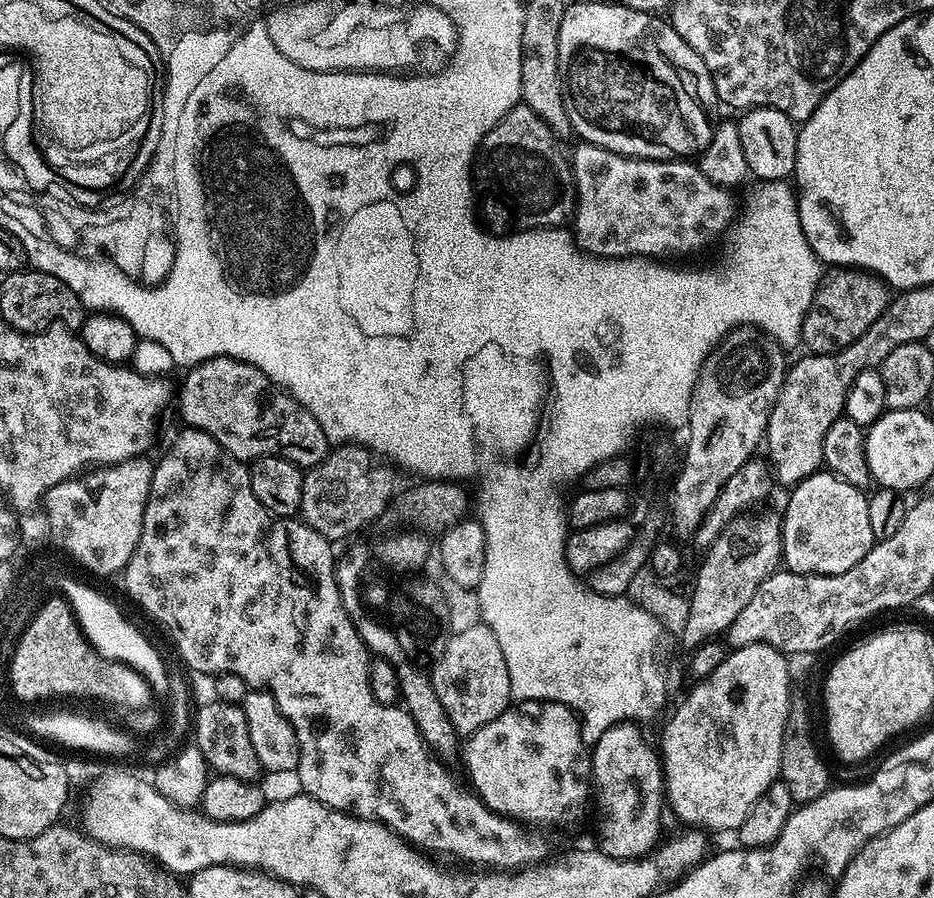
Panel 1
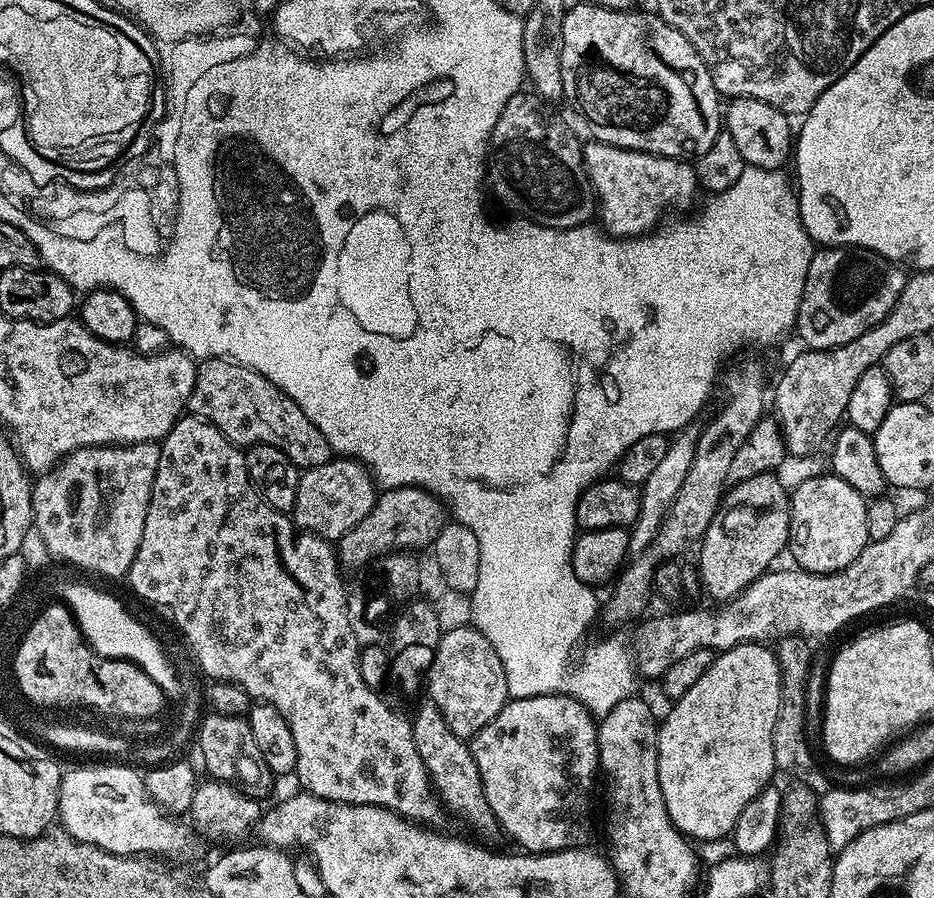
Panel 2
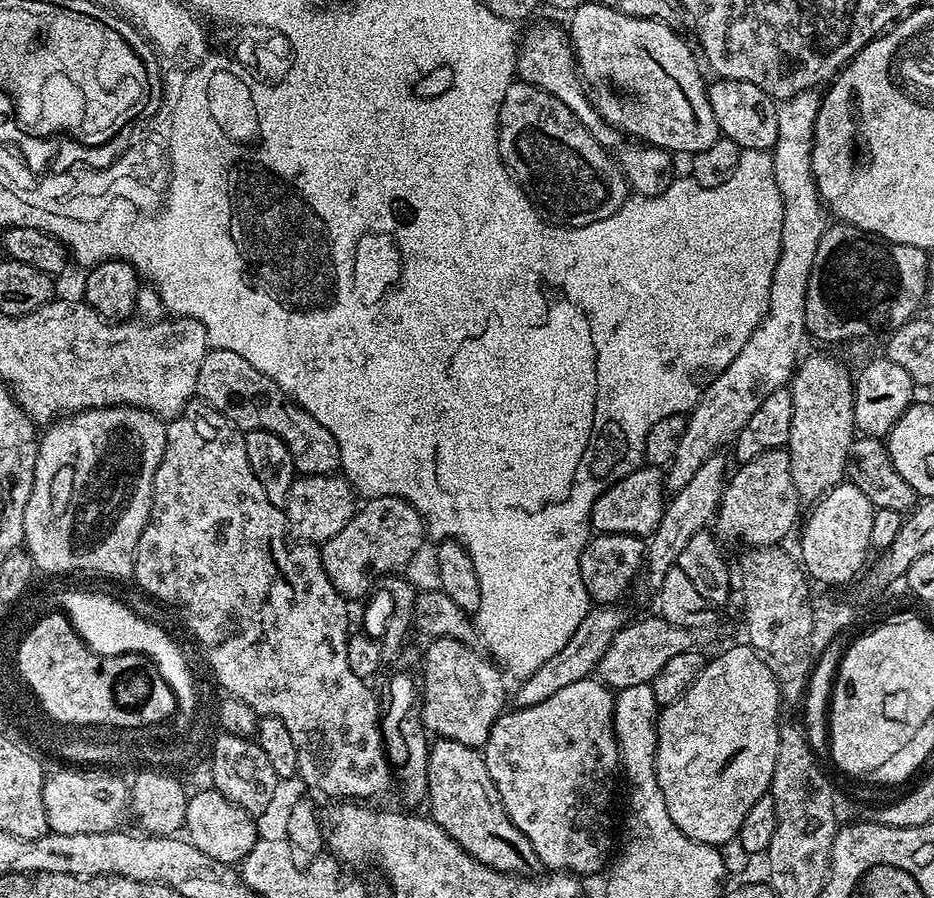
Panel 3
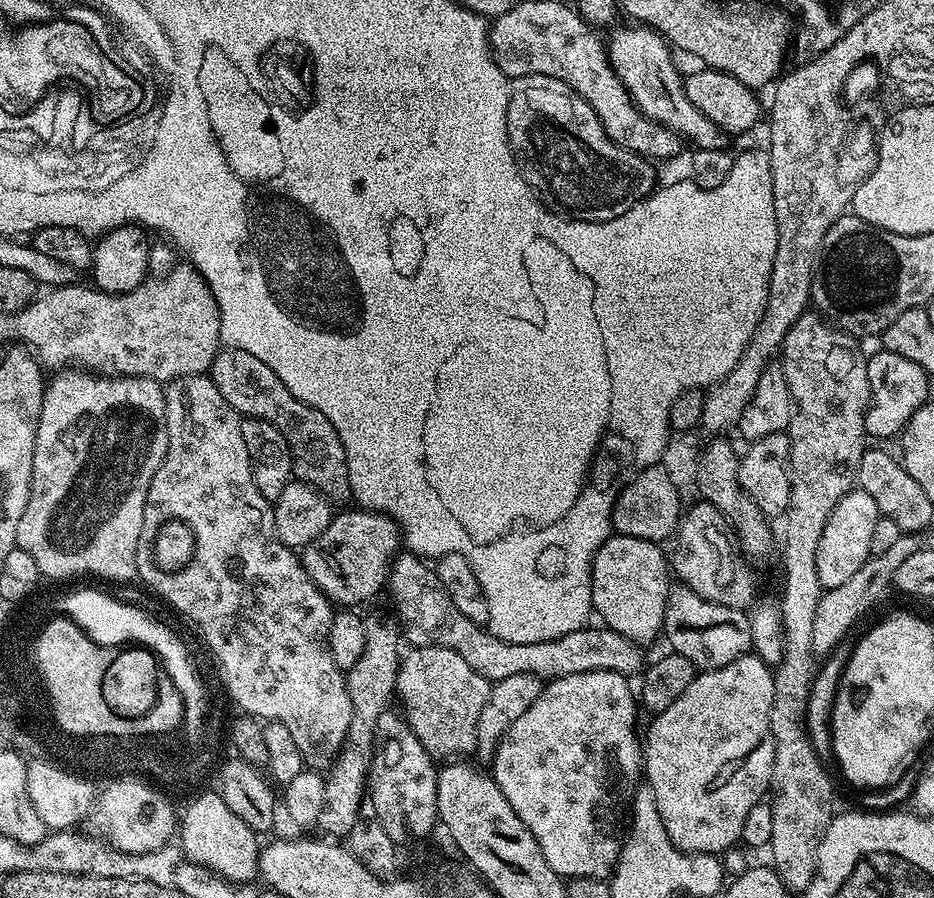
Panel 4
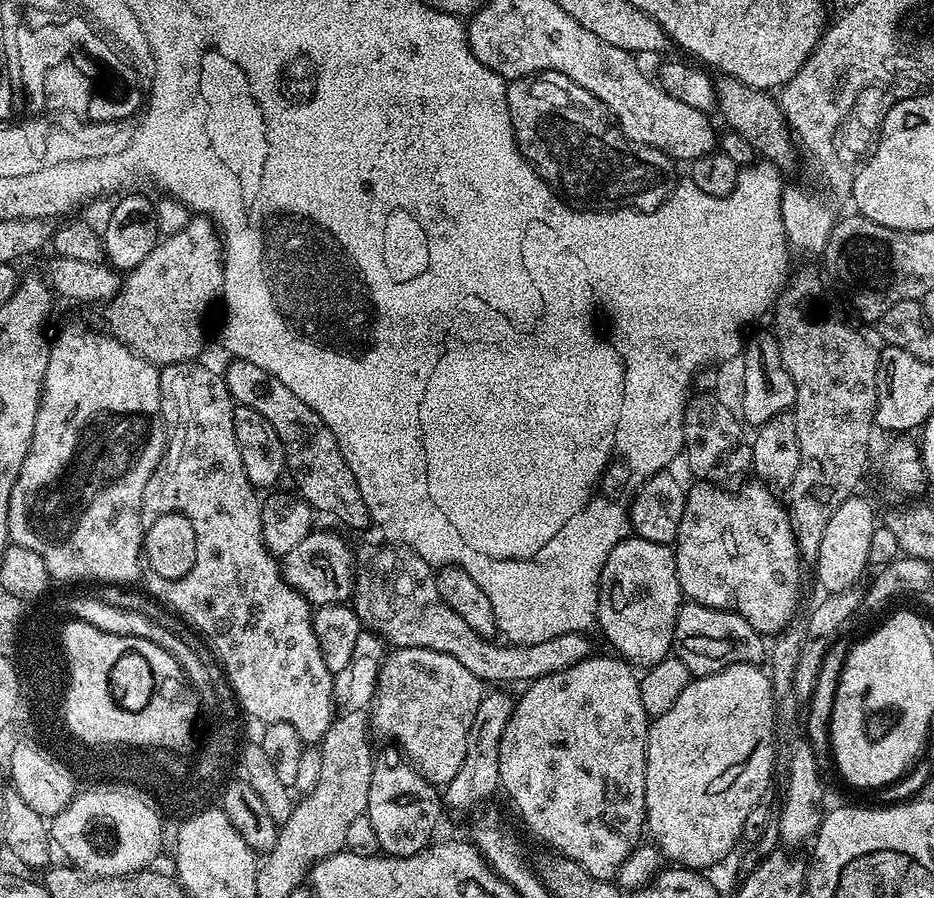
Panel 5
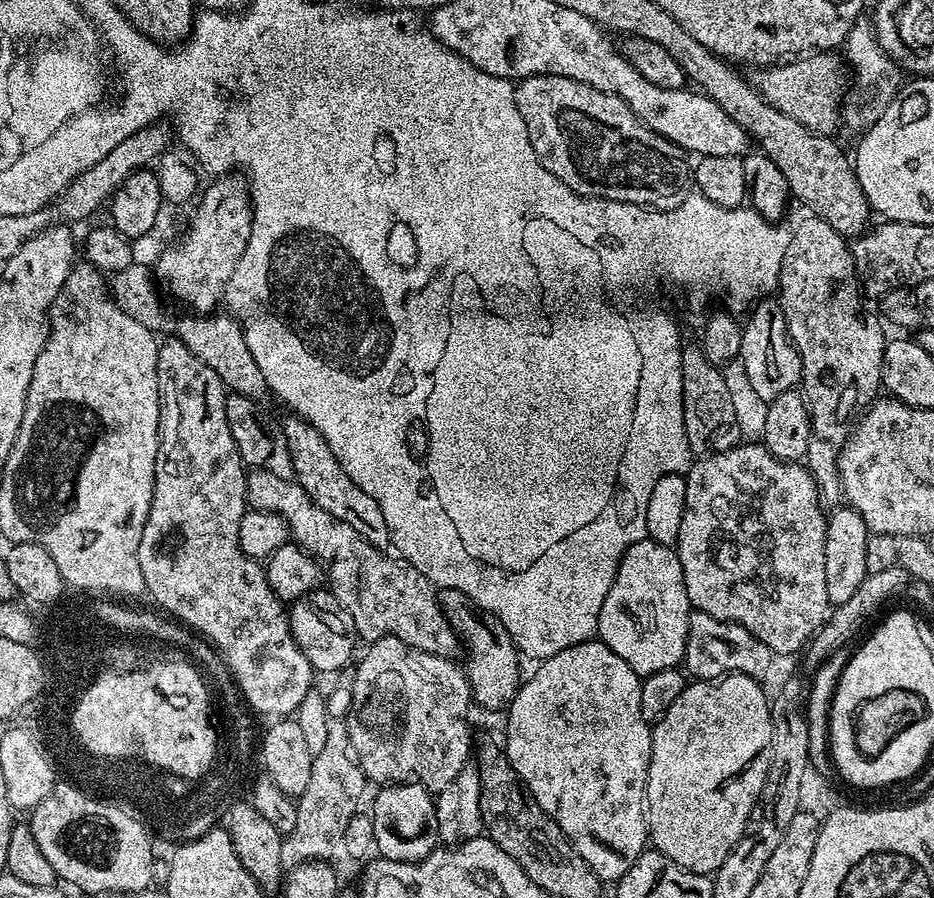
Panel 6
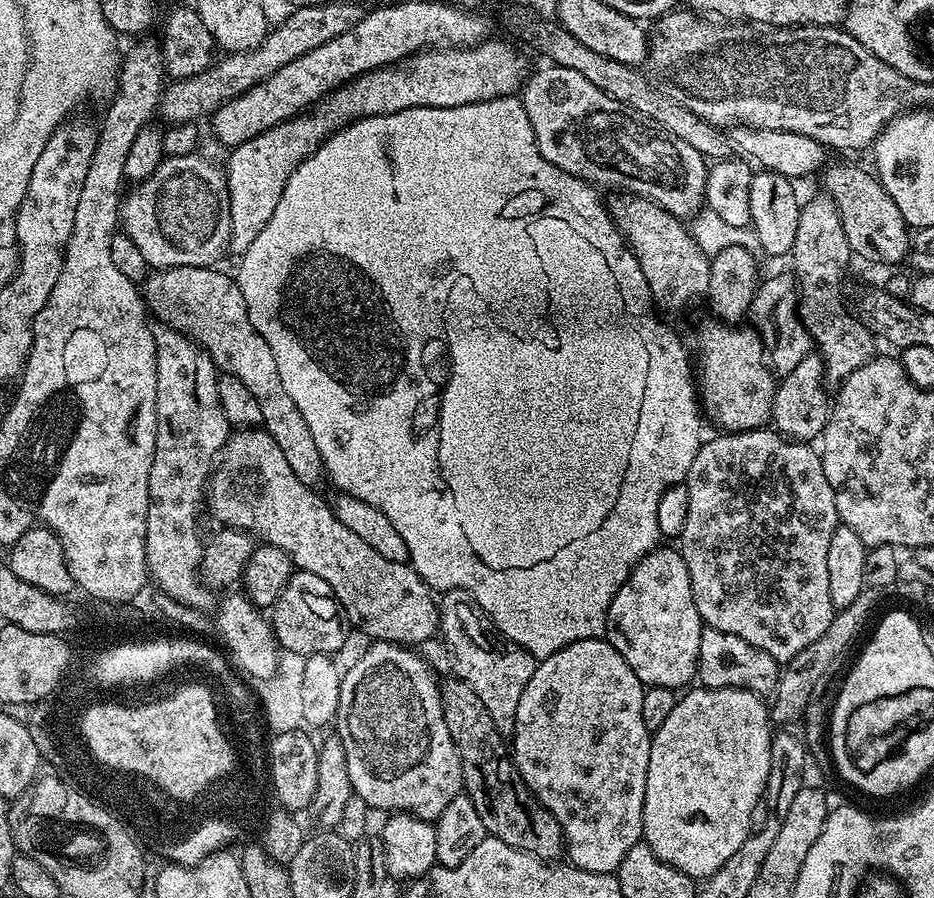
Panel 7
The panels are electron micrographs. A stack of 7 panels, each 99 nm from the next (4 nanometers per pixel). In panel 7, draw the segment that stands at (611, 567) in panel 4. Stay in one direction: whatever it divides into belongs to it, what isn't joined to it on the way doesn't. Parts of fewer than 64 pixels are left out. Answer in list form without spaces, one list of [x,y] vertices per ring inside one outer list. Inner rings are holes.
[[[657,546],[646,553],[632,567],[618,594],[614,594],[608,611],[606,639],[622,654],[626,666],[634,670],[641,684],[680,690],[697,679],[706,625],[700,619],[698,606],[694,606],[686,562],[675,547],[664,547]]]

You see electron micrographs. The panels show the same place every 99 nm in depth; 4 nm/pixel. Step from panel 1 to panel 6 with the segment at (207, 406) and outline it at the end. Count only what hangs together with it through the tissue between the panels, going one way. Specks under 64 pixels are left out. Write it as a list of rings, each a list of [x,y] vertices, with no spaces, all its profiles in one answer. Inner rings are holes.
[[[288,414],[284,420],[284,444],[288,447],[289,458],[292,459],[291,475],[295,483],[300,484],[306,494],[310,494],[312,501],[322,506],[326,514],[334,514],[338,522],[346,522],[352,529],[358,530],[358,534],[362,534],[366,542],[376,548],[387,549],[390,541],[386,518],[382,518],[382,506],[378,506],[378,502],[374,502],[374,498],[370,498],[370,494],[366,494],[362,486],[354,483],[346,470],[342,470],[342,462],[334,458],[330,446],[326,446],[326,438],[322,438],[318,429],[310,426],[310,422],[302,417]]]

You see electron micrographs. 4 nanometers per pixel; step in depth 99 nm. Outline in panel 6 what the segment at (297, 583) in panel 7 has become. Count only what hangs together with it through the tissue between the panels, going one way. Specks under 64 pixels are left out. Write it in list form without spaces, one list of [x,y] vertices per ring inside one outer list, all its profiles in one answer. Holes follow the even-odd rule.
[[[331,590],[307,592],[302,598],[291,601],[288,608],[288,621],[294,642],[306,654],[310,666],[317,673],[336,672],[348,664],[352,651],[358,645],[354,618],[334,598]]]

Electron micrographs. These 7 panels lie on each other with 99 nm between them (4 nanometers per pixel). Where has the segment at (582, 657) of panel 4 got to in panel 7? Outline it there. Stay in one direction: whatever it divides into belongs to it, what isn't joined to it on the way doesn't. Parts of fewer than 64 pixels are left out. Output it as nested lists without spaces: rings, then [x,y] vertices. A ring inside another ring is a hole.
[[[248,426],[229,435],[222,459],[215,465],[206,484],[206,508],[221,520],[221,525],[256,538],[261,536],[259,539],[263,543],[278,546],[278,550],[286,553],[299,571],[318,574],[318,578],[334,590],[347,623],[372,636],[368,638],[373,641],[414,646],[412,644],[424,644],[431,636],[435,637],[438,632],[438,604],[433,589],[414,571],[411,563],[390,562],[382,558],[382,554],[370,550],[354,530],[346,530],[346,526],[338,522],[333,505],[329,501],[327,504],[316,491],[315,487],[303,484],[294,470],[290,470],[286,454],[278,450],[278,442],[274,442],[268,432]]]

